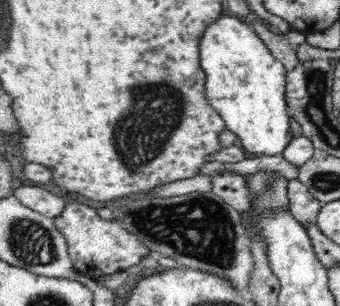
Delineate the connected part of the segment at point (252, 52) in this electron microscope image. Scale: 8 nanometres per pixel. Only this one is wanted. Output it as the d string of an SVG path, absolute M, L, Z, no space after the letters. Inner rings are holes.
M220 16L202 34L200 63L205 71L208 103L236 134L241 147L257 156L282 155L294 137L287 110L287 70L267 48L251 23L237 16Z

